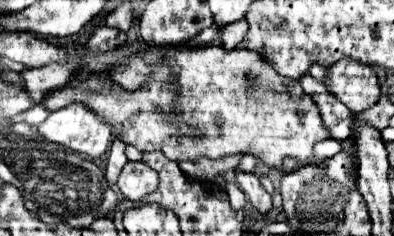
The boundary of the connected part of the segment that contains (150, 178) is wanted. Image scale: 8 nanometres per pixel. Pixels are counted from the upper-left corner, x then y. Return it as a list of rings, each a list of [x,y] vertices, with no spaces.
[[[127,162],[125,168],[121,170],[119,182],[117,182],[121,194],[129,200],[141,200],[143,196],[151,194],[159,186],[159,176],[153,168],[147,164],[135,164]]]

